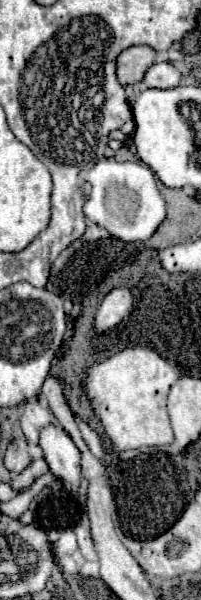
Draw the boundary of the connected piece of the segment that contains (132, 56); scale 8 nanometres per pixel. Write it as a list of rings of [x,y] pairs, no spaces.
[[[130,46],[126,52],[120,52],[116,60],[116,76],[122,86],[136,84],[144,78],[146,70],[154,64],[156,52],[150,46]]]

